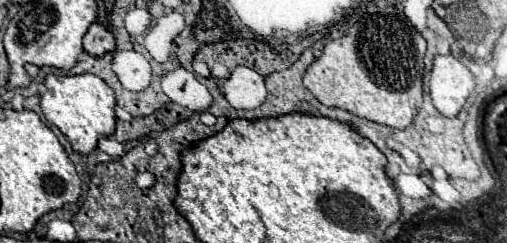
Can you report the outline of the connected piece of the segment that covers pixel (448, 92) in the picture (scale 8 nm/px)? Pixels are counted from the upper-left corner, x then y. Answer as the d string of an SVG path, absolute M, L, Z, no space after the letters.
M435 56L433 68L429 74L429 94L433 106L443 116L457 116L473 92L475 80L469 68L455 56Z

